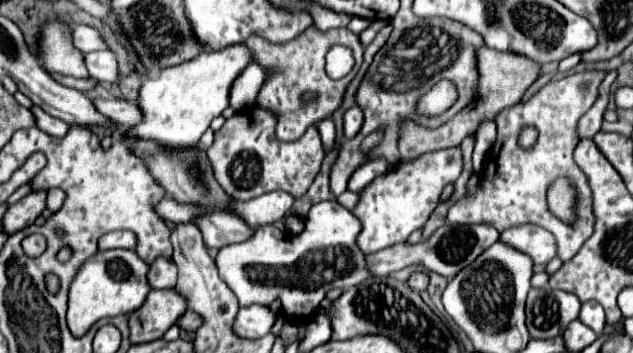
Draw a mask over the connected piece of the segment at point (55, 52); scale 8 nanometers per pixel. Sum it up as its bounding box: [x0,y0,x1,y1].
[40,21,88,79]

